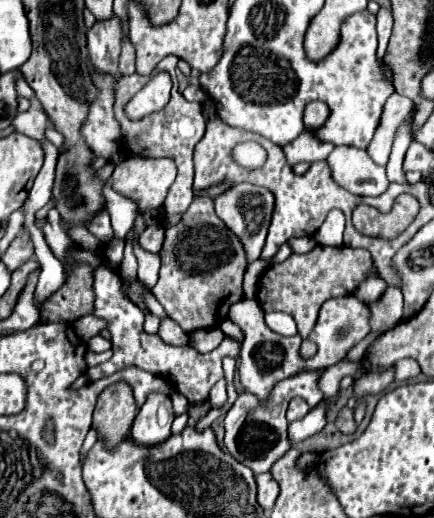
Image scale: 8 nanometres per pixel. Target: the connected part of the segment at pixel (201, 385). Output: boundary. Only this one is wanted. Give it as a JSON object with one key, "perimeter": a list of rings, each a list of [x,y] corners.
{"perimeter":[[[98,266],[94,270],[94,296],[96,296],[96,300],[94,300],[94,316],[106,320],[110,336],[112,336],[114,356],[108,362],[100,364],[100,366],[88,368],[86,370],[88,382],[96,382],[96,380],[100,380],[104,376],[110,376],[110,374],[114,374],[118,370],[124,370],[128,366],[136,366],[136,368],[148,370],[148,372],[152,372],[156,376],[162,376],[164,380],[174,384],[176,392],[186,396],[190,402],[204,402],[204,400],[208,400],[208,394],[210,394],[212,386],[218,380],[224,378],[222,358],[232,356],[236,360],[240,356],[240,342],[230,338],[230,336],[224,336],[220,346],[214,348],[212,352],[200,354],[190,344],[172,346],[172,344],[166,344],[158,334],[148,334],[144,330],[144,314],[122,292],[120,276],[116,272],[110,272],[110,268],[106,268],[106,266]]]}

